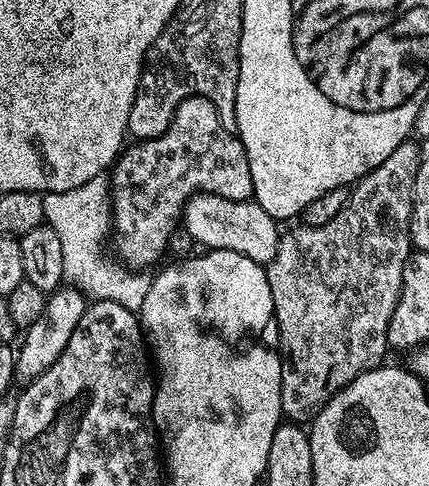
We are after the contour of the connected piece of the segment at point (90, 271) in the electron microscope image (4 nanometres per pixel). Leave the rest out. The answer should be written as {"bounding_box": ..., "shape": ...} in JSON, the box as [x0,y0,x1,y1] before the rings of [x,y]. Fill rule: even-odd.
{"bounding_box":[42,174,151,311],"shape":[[[105,174],[94,176],[70,191],[45,194],[42,202],[45,224],[56,231],[63,251],[63,282],[81,290],[87,300],[116,302],[135,311],[141,310],[151,278],[145,272],[126,268],[115,258],[110,259],[103,253],[102,245],[111,234],[113,222],[109,178]]]}

